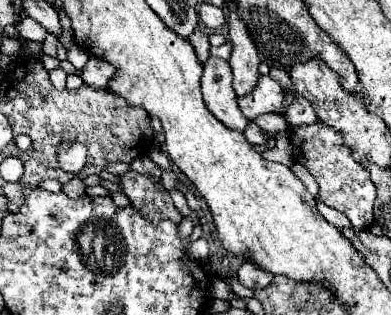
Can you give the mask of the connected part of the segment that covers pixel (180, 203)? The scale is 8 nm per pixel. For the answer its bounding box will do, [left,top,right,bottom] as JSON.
[170,189,198,223]

